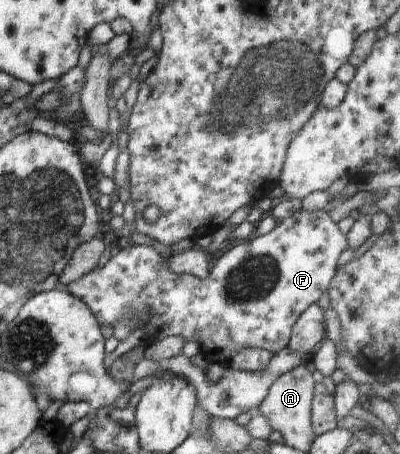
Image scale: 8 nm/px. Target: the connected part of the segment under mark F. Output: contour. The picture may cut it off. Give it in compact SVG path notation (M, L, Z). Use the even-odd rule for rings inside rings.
M300 209L279 220L269 233L256 233L248 241L233 246L217 260L207 278L200 279L189 273L175 274L167 268L164 254L151 246L133 243L131 248L112 256L103 268L95 267L66 284L64 289L82 300L100 325L114 326L123 314L135 310L137 315L133 320L138 323L136 327L145 332L146 345L171 335L182 336L186 342L196 340L208 362L228 366L229 358L244 348L257 347L275 354L287 347L295 321L328 290L338 268L337 259L347 248L346 235L339 231L328 213Z

